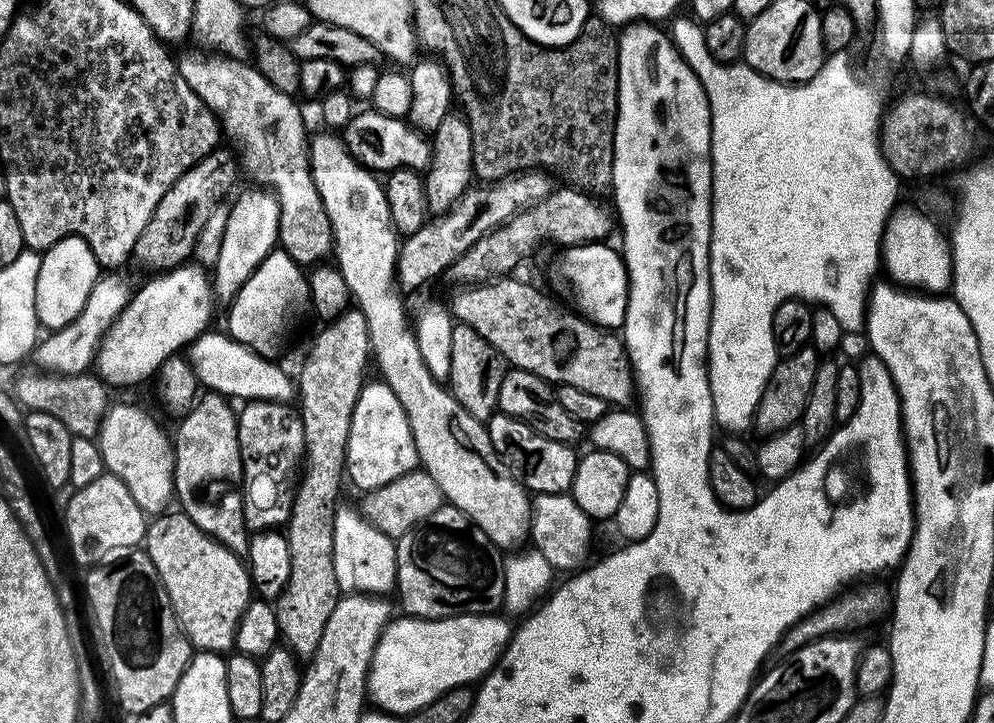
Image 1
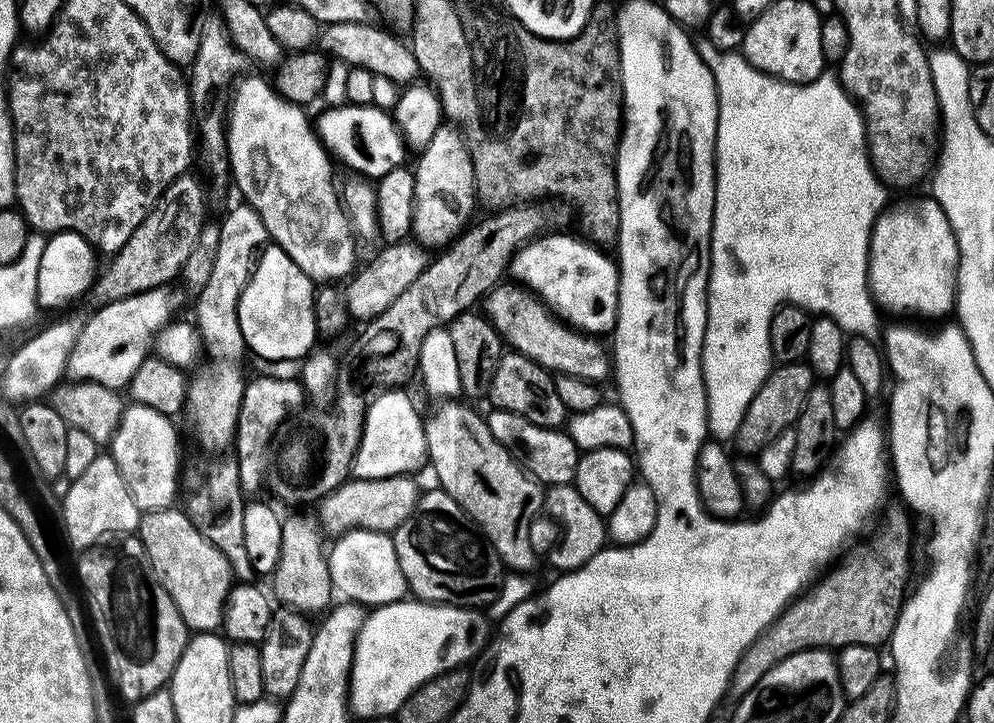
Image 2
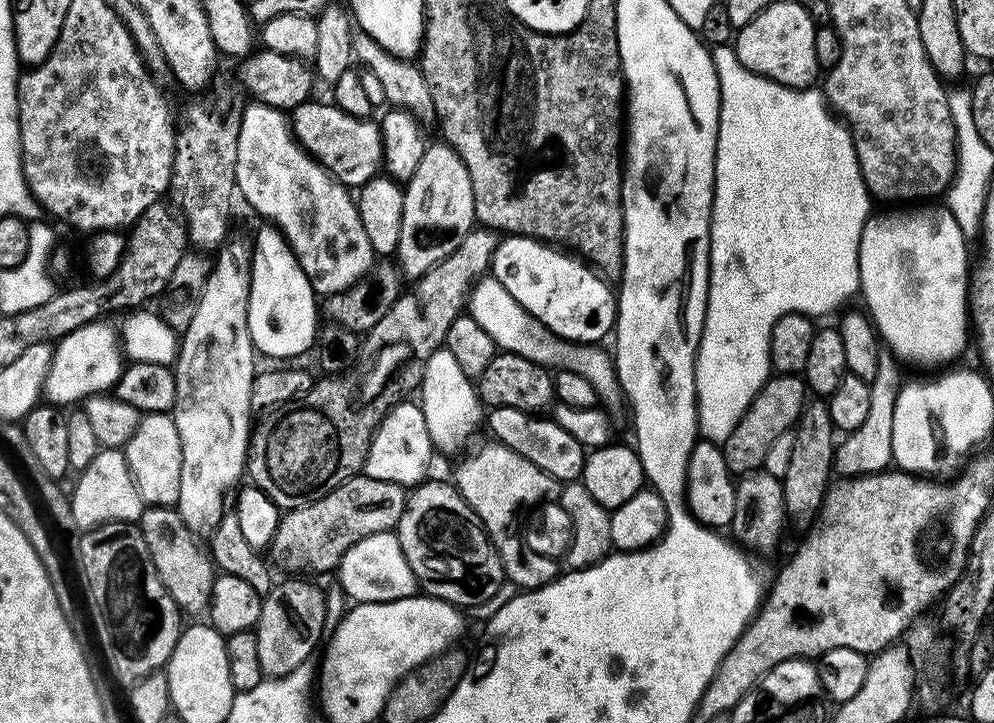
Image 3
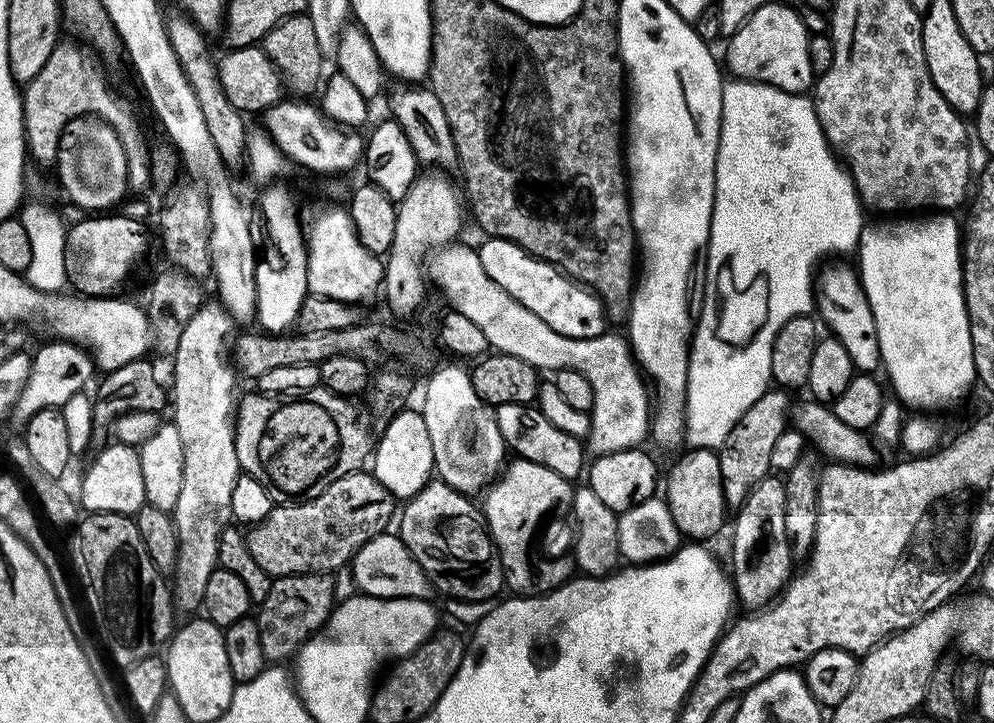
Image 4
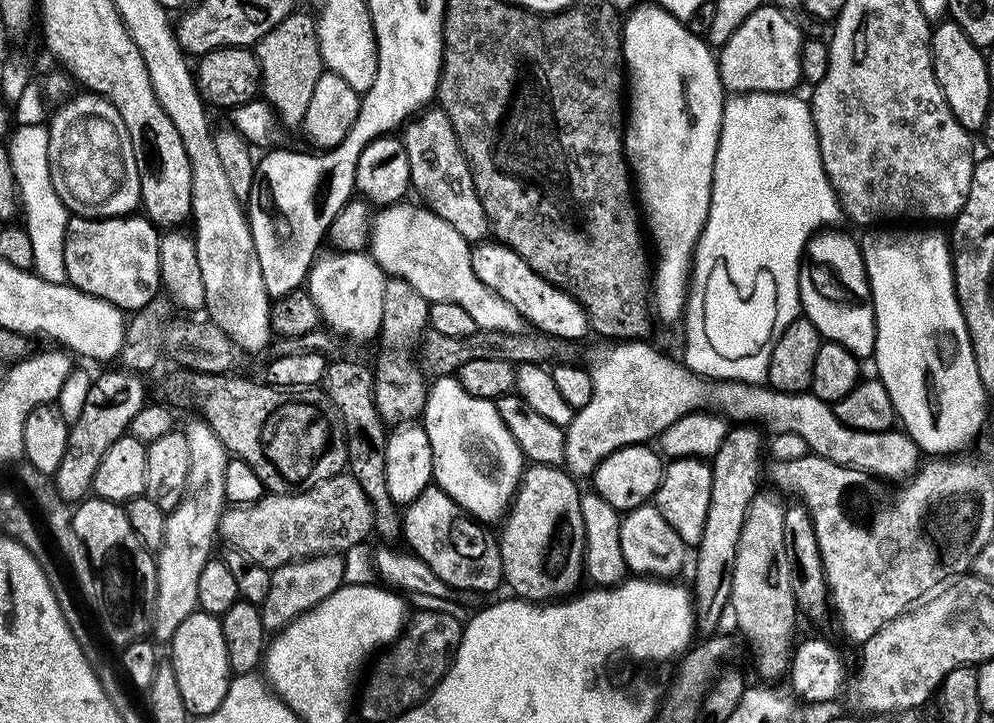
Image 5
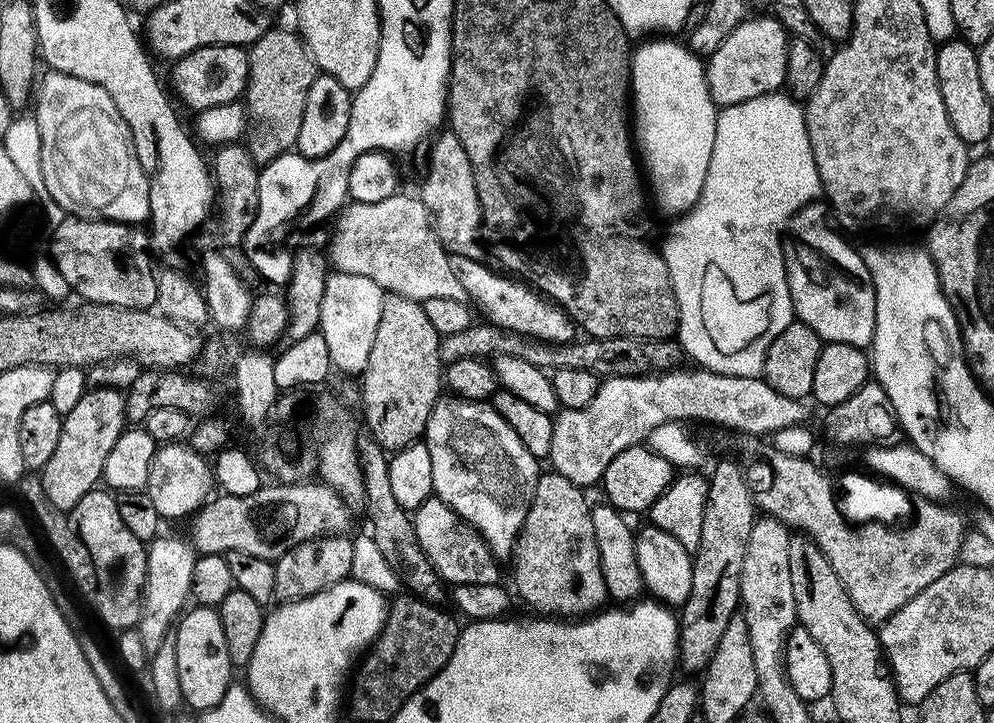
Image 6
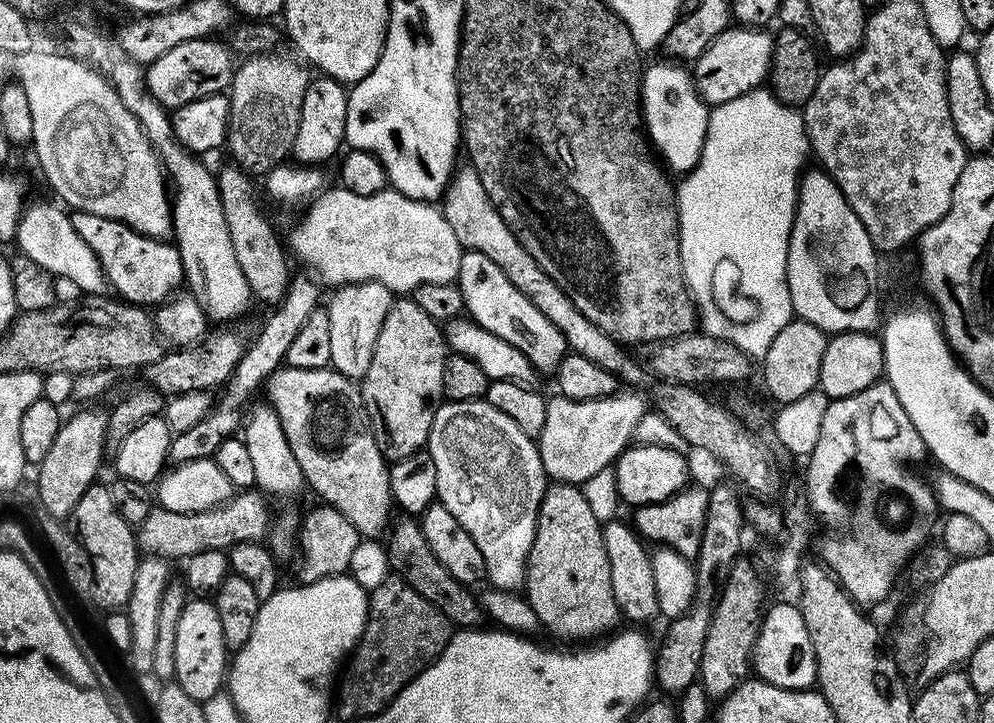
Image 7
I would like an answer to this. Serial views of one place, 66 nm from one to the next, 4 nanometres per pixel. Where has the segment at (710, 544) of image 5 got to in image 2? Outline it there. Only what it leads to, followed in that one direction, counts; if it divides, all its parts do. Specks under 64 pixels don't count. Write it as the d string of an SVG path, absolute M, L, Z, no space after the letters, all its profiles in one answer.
M784 362L773 367L762 382L758 394L754 394L754 398L742 418L742 426L738 426L734 444L737 444L744 452L758 454L766 445L774 442L774 438L778 438L778 434L782 434L787 428L795 425L802 406L806 406L806 398L813 386L814 373L807 363Z

